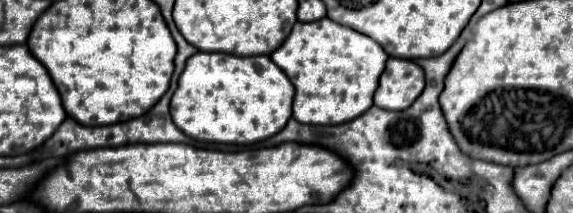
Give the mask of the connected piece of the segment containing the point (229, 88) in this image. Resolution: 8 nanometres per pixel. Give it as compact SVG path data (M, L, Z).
M197 51L187 59L187 67L179 79L179 87L171 97L171 117L173 123L189 137L197 141L209 143L235 143L235 145L249 145L271 135L279 133L287 121L291 119L291 99L295 89L291 81L269 57L255 55L255 57L235 57L227 53L203 53Z

